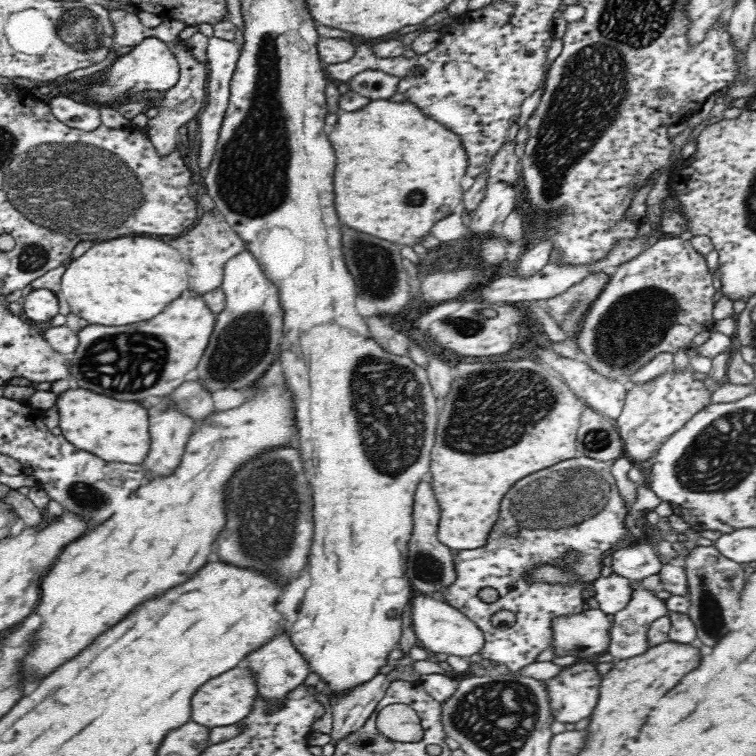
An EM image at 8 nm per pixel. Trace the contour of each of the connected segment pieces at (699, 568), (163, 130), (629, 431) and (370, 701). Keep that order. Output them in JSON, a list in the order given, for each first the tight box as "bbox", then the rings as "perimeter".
[{"bbox":[683,545,748,652],"perimeter":[[[713,545],[694,549],[691,555],[686,556],[683,566],[687,573],[687,596],[690,599],[687,613],[696,623],[697,642],[706,652],[706,646],[714,648],[716,642],[726,638],[726,634],[732,630],[734,616],[740,613],[741,592],[748,571],[741,564],[722,556]]]},{"bbox":[149,41,208,158],"perimeter":[[[179,41],[170,44],[172,51],[179,62],[179,81],[171,90],[165,92],[164,98],[159,101],[158,115],[149,120],[149,138],[160,158],[166,158],[168,154],[174,152],[179,140],[181,126],[196,119],[196,116],[206,106],[208,96],[206,96],[206,64],[200,64],[191,53],[183,48]]]},{"bbox":[616,367,712,466],"perimeter":[[[689,367],[680,373],[670,370],[664,377],[656,378],[650,384],[636,384],[626,394],[624,410],[616,420],[617,430],[624,443],[626,456],[634,460],[637,466],[638,460],[647,460],[654,456],[652,452],[660,448],[662,440],[668,440],[681,430],[694,414],[706,408],[704,406],[712,392],[705,389],[701,380],[692,379],[691,369]]]},{"bbox":[328,674,391,746],"perimeter":[[[377,674],[370,682],[358,686],[346,696],[328,700],[333,714],[333,727],[329,743],[336,746],[340,740],[360,730],[370,715],[377,709],[378,703],[386,696],[391,681],[387,674]]]}]

